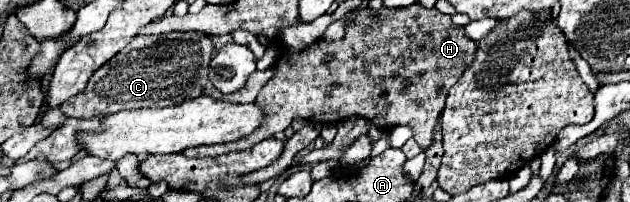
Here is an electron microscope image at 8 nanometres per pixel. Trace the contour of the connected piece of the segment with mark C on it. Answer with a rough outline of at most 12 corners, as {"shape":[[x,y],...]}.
{"shape":[[202,32],[138,36],[62,104],[70,118],[254,102],[274,68],[229,96]]}

